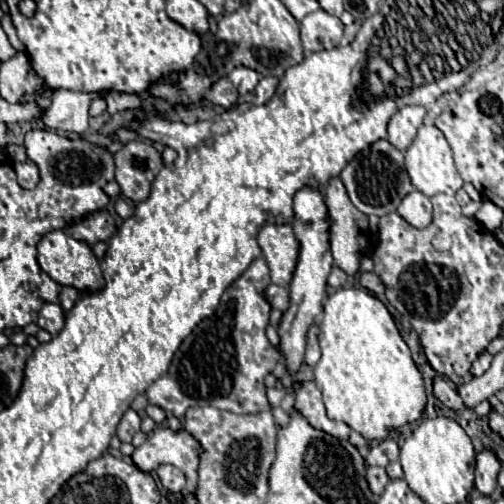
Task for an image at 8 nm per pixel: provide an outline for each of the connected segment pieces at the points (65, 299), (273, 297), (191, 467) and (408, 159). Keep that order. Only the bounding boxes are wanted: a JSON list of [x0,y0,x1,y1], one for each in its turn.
[[61,287,81,313],[265,285,289,311],[131,425,201,491],[405,125,463,197]]

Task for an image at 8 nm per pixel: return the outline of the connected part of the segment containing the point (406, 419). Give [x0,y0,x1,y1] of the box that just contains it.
[315,289,427,441]

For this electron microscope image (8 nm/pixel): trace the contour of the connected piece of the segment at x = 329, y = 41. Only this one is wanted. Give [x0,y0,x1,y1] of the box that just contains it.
[301,9,343,51]

